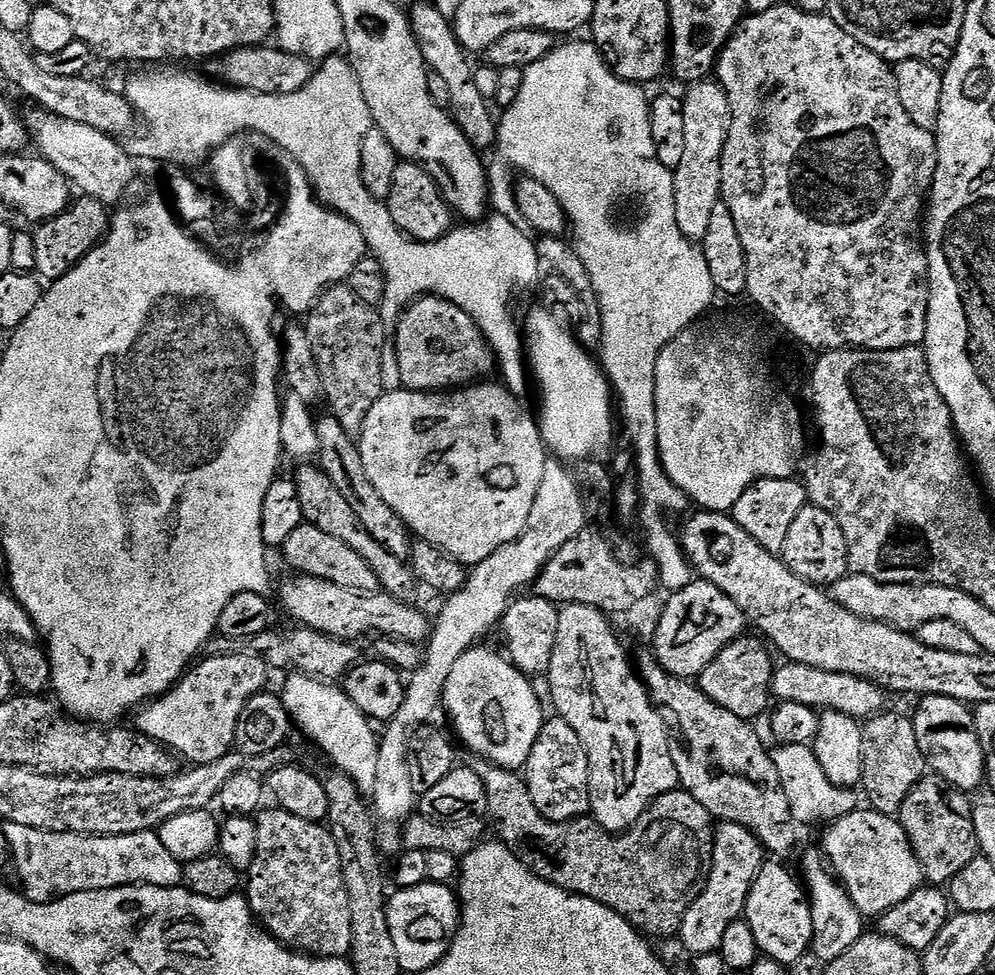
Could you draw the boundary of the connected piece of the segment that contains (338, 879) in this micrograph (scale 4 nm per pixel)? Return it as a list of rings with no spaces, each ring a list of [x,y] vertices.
[[[279,806],[271,807],[265,807],[254,816],[256,857],[246,873],[248,909],[260,927],[285,948],[313,958],[347,957],[352,951],[350,898],[346,898],[346,882],[342,882],[342,858],[338,858],[338,846],[331,832],[323,823],[303,820]]]

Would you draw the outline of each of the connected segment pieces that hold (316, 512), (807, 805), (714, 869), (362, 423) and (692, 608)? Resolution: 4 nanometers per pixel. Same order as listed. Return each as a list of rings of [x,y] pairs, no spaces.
[[[312,466],[297,467],[300,469],[294,473],[298,502],[302,502],[302,514],[305,521],[318,526],[318,530],[322,530],[322,534],[330,534],[330,538],[338,538],[338,542],[346,542],[346,546],[350,546],[350,550],[354,550],[354,554],[358,554],[358,558],[362,558],[366,562],[366,566],[370,566],[370,570],[374,570],[380,588],[389,596],[393,596],[396,600],[411,601],[413,599],[411,596],[415,594],[416,588],[418,589],[418,581],[411,567],[405,561],[394,558],[394,554],[390,554],[390,550],[386,550],[386,546],[382,546],[380,543],[374,542],[374,538],[370,538],[366,526],[362,526],[362,522],[358,522],[358,514],[354,514],[354,510],[350,510],[350,502],[346,502],[346,498],[342,498],[338,486],[334,486],[334,482],[330,482],[330,478],[323,468],[308,467]]]
[[[781,744],[773,747],[771,753],[778,778],[782,782],[782,790],[786,790],[786,802],[790,802],[790,814],[797,825],[823,825],[825,822],[841,820],[857,807],[849,789],[834,786],[834,782],[826,778],[822,766],[818,766],[815,747],[807,744]]]
[[[721,823],[715,829],[712,837],[710,867],[707,869],[706,879],[703,881],[704,889],[702,889],[702,884],[688,905],[684,921],[680,923],[678,940],[684,943],[688,954],[701,956],[719,952],[726,929],[734,921],[743,917],[752,883],[765,862],[764,847],[760,845],[759,838],[749,828],[743,828],[737,824]]]
[[[346,286],[325,288],[320,299],[311,305],[312,313],[306,319],[310,346],[314,350],[314,358],[318,362],[318,370],[322,374],[323,399],[328,399],[330,414],[338,418],[342,430],[350,437],[359,437],[360,431],[366,426],[366,418],[370,410],[374,410],[374,402],[384,395],[382,386],[382,348],[385,347],[384,331],[386,325],[380,318],[376,308],[366,306]]]
[[[693,579],[686,590],[671,593],[654,639],[656,661],[671,676],[699,677],[700,672],[706,670],[724,648],[722,642],[730,644],[743,637],[746,632],[744,627],[744,611],[732,599],[708,580]]]

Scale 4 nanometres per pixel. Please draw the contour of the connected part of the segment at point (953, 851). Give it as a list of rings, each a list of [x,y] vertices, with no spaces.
[[[935,774],[925,775],[910,790],[898,813],[900,825],[908,835],[910,846],[924,871],[925,881],[932,886],[951,885],[952,879],[976,859],[978,849],[972,821],[973,801],[958,788],[953,788]]]

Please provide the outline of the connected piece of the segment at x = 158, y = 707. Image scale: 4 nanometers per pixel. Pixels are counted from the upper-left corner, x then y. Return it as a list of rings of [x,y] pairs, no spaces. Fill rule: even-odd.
[[[245,652],[233,656],[212,654],[209,657],[209,660],[201,659],[186,672],[170,691],[135,713],[135,731],[164,745],[185,761],[188,759],[187,763],[192,766],[218,762],[218,758],[233,751],[242,710],[250,698],[265,691],[267,684],[264,683],[270,675],[270,669],[263,660]]]

